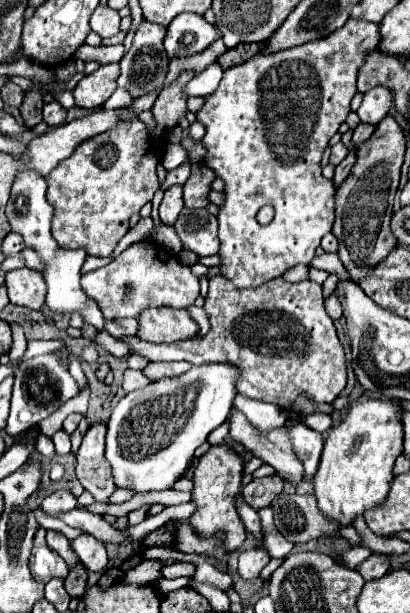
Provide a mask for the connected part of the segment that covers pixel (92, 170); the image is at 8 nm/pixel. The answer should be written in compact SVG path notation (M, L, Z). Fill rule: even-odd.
M192 73L180 75L180 81L160 91L152 107L158 123L156 131L150 131L140 119L120 121L116 129L82 143L80 149L76 149L46 177L48 201L54 205L52 235L60 247L82 247L88 255L110 257L128 231L130 215L140 211L144 203L152 201L158 189L156 163L160 161L160 155L154 145L158 145L158 139L162 139L188 111L182 89L192 77Z

